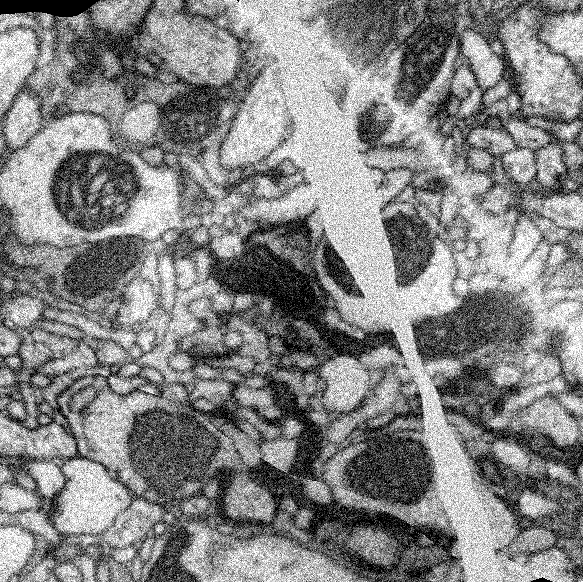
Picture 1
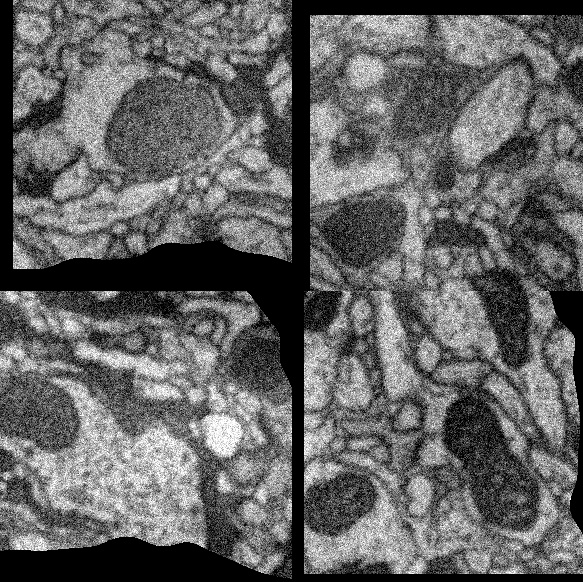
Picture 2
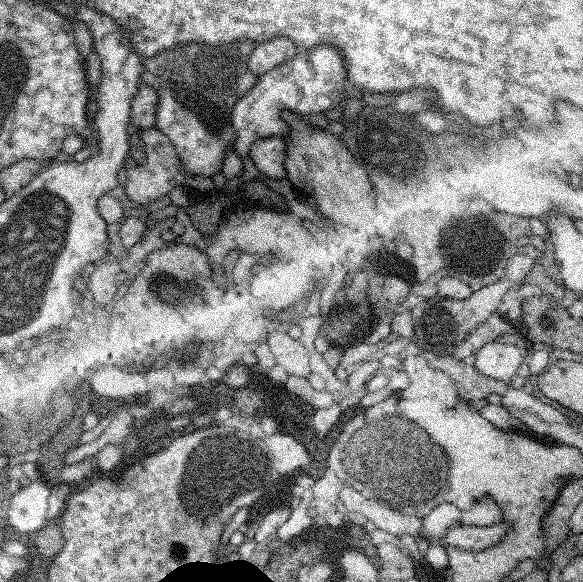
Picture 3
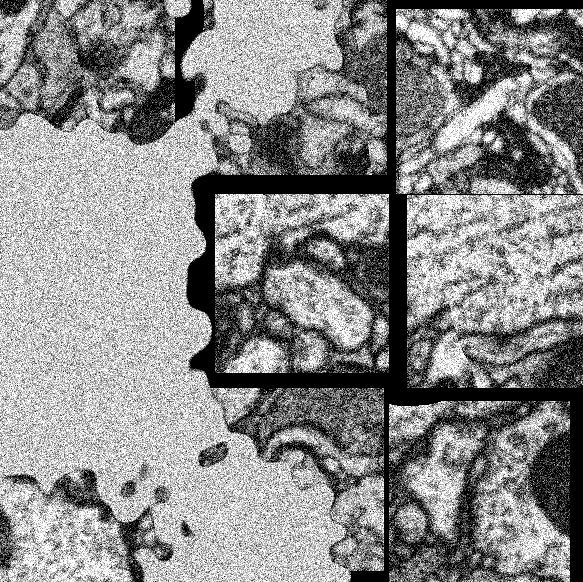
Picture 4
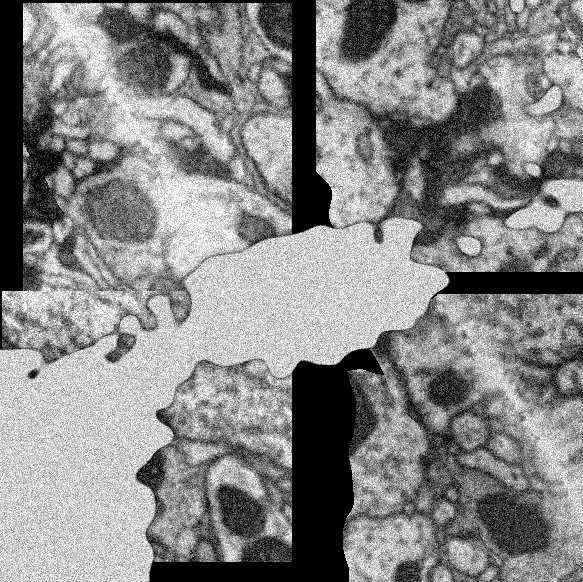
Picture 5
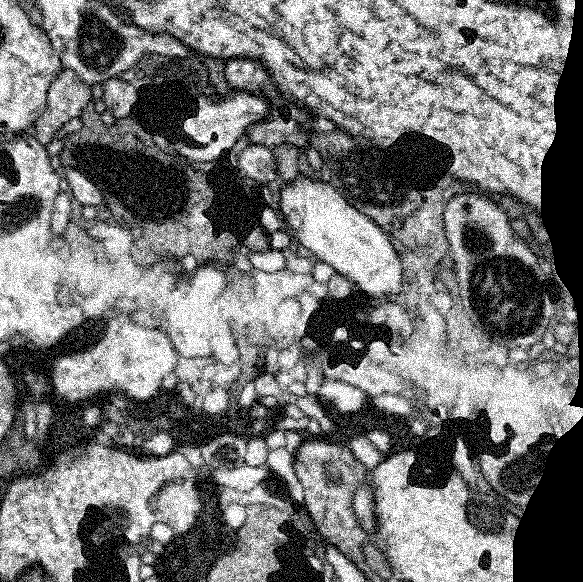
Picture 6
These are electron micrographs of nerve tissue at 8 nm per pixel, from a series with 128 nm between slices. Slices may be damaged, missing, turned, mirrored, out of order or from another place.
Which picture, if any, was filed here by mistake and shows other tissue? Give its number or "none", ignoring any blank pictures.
none

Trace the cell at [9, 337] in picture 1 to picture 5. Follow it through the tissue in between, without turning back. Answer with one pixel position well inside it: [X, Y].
[217, 144]

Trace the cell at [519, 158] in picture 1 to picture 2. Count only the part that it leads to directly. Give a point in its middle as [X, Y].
[410, 415]

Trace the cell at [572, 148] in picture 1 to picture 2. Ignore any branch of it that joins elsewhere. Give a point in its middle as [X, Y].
[496, 385]

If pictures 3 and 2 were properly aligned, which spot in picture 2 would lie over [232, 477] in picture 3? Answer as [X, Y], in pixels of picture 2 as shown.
[17, 425]

